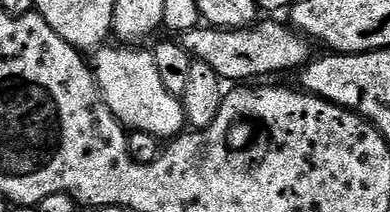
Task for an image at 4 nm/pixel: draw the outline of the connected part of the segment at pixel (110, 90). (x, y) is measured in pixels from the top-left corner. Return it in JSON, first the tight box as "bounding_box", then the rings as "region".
{"bounding_box":[90,47,185,139],"region":[[[101,47],[91,54],[90,68],[96,74],[96,86],[104,96],[104,102],[125,130],[161,139],[175,139],[185,132],[184,102],[166,91],[151,52],[139,53],[136,47],[108,48]]]}

